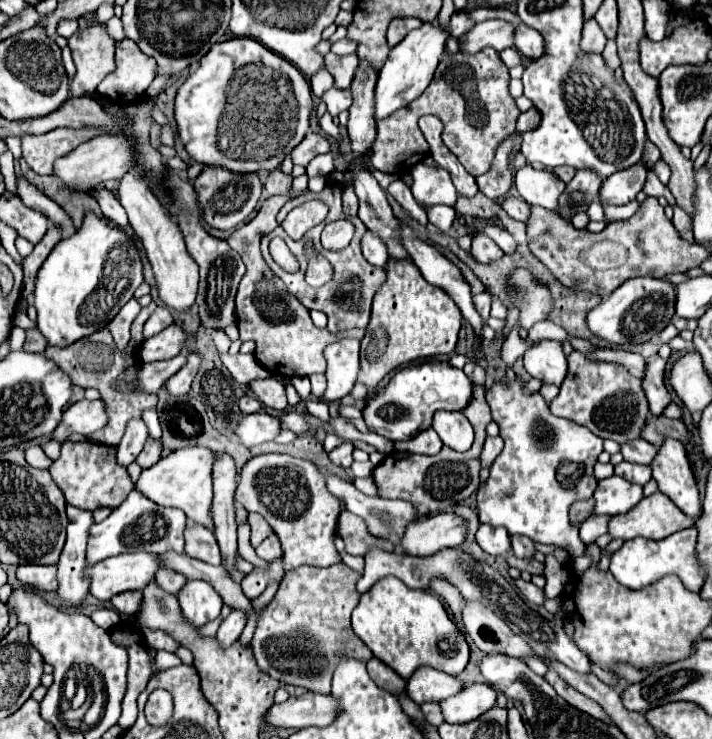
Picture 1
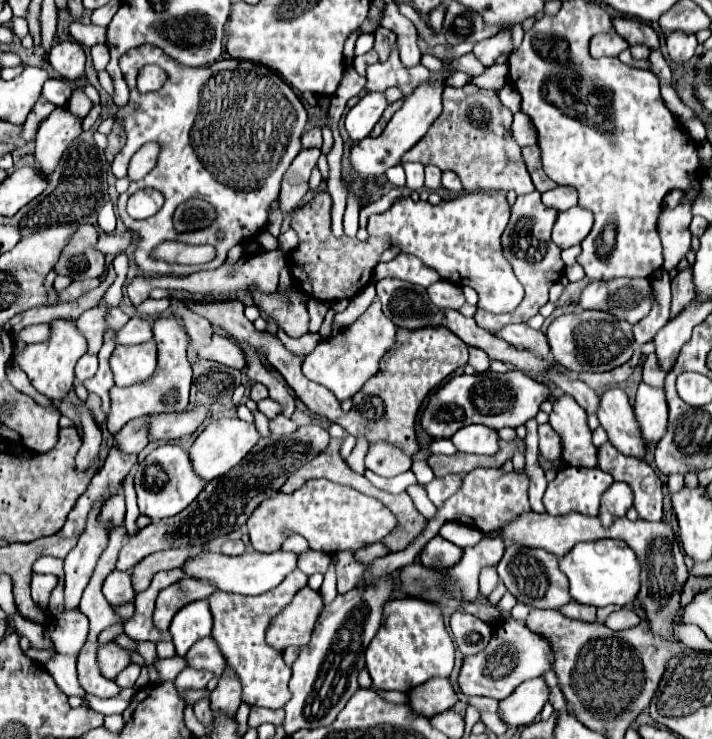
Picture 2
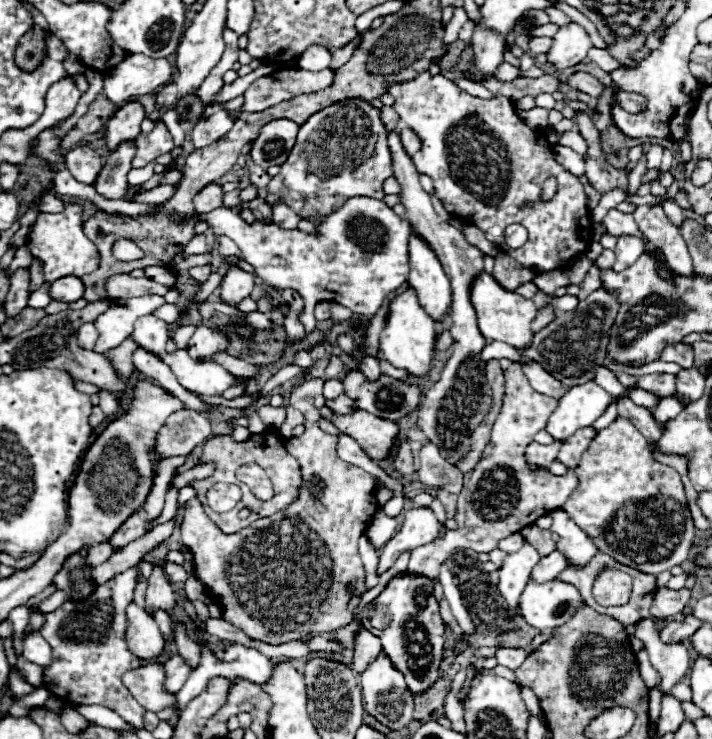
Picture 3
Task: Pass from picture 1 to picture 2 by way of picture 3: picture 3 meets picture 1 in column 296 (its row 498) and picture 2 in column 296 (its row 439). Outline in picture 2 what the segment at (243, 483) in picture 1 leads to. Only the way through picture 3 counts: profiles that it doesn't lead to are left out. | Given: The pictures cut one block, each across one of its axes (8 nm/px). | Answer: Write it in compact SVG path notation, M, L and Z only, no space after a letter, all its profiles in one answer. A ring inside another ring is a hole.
M310 480L294 494L276 494L264 500L248 518L250 544L256 552L276 552L288 538L288 532L302 534L312 550L334 554L340 550L358 550L380 542L396 526L396 516L376 498L356 492L354 488L330 480Z

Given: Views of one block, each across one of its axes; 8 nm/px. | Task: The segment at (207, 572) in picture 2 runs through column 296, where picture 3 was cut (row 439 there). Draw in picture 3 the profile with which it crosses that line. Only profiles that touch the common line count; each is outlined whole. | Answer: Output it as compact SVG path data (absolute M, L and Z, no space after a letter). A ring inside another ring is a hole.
M594 380L568 388L568 392L558 398L558 408L548 418L546 430L554 440L568 438L578 428L592 426L610 406L612 396L598 386Z

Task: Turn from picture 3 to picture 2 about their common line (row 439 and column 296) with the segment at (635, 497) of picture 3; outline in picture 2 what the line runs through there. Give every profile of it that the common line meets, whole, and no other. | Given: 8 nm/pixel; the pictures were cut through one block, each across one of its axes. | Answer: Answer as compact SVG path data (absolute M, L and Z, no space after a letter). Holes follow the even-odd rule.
M308 586L302 588L270 624L266 638L268 644L276 650L286 650L288 646L306 646L320 612L320 594L310 590Z

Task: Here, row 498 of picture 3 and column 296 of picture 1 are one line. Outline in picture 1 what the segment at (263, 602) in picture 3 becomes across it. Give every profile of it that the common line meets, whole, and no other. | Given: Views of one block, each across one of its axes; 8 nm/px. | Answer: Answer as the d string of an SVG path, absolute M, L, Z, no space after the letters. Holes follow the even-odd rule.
M288 192L284 196L272 196L264 200L260 206L256 218L246 222L244 226L236 228L228 236L228 244L232 250L236 250L244 264L246 264L246 274L240 282L238 294L236 294L236 324L240 330L240 340L254 340L256 342L256 358L258 362L270 370L272 374L280 376L310 376L316 372L326 372L326 360L324 360L324 348L332 342L338 342L342 338L356 338L362 340L364 330L348 330L344 334L332 334L326 328L316 328L312 324L308 308L296 298L290 296L284 288L284 282L268 268L266 260L262 258L260 252L260 240L264 234L272 232L276 228L276 214L280 208L296 198L302 196L304 192Z

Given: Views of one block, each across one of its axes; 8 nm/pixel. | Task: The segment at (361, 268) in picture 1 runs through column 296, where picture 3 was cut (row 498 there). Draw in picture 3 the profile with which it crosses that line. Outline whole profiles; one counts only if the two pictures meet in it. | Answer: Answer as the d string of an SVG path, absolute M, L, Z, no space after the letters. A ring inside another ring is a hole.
M266 428L262 434L252 434L248 440L244 442L236 442L232 436L212 436L208 442L204 442L202 446L202 454L200 454L200 460L196 462L198 464L206 464L206 462L214 462L216 464L216 470L212 472L210 478L206 480L194 480L190 482L190 486L196 490L196 498L202 502L204 506L204 512L206 516L224 532L224 534L234 534L238 532L240 528L246 528L250 526L254 520L260 520L260 518L266 518L266 516L272 516L276 514L278 510L286 508L288 504L292 504L294 500L298 500L300 496L300 486L302 486L302 472L300 472L300 464L296 458L292 458L288 452L286 452L286 446L282 442L282 436L278 434L276 428ZM242 464L258 464L266 470L268 478L272 480L272 486L274 486L274 496L270 500L260 500L256 498L250 490L244 490L242 488L242 482L236 480L236 470L242 466ZM214 482L236 482L240 488L242 488L242 498L238 502L238 506L234 506L230 512L226 514L212 514L210 506L206 504L206 490L214 484ZM242 508L252 508L252 514L246 518L246 520L240 520L238 518L238 512Z

